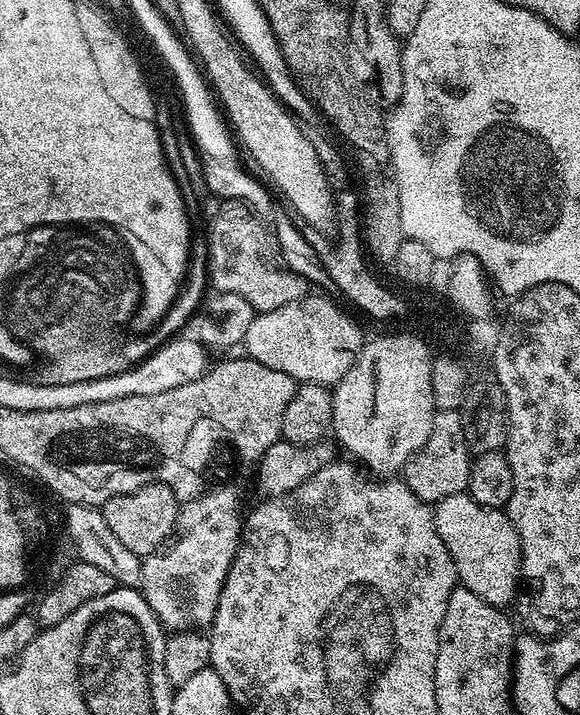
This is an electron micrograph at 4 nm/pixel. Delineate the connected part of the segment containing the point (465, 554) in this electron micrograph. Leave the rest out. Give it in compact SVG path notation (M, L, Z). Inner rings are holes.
M459 492L439 500L434 506L434 515L438 534L446 550L450 550L450 558L456 567L457 581L494 607L507 609L516 596L516 587L522 584L520 539L507 511L487 508Z

